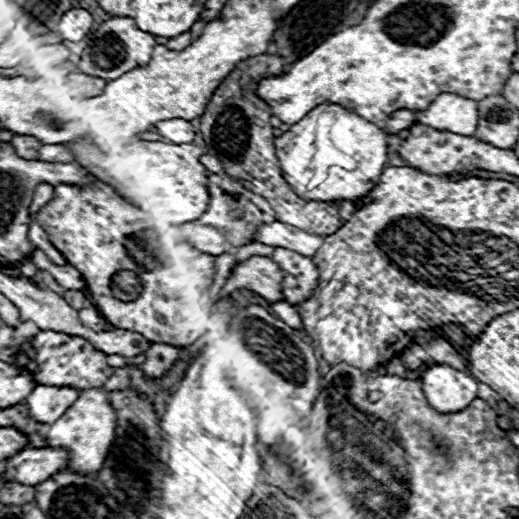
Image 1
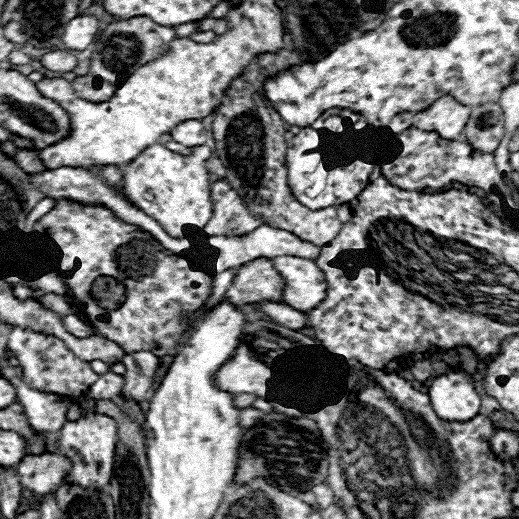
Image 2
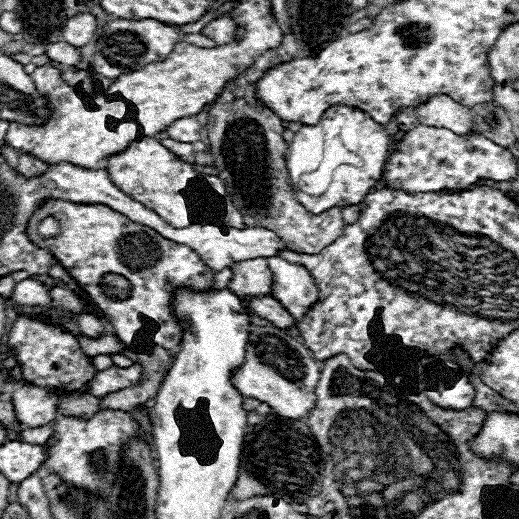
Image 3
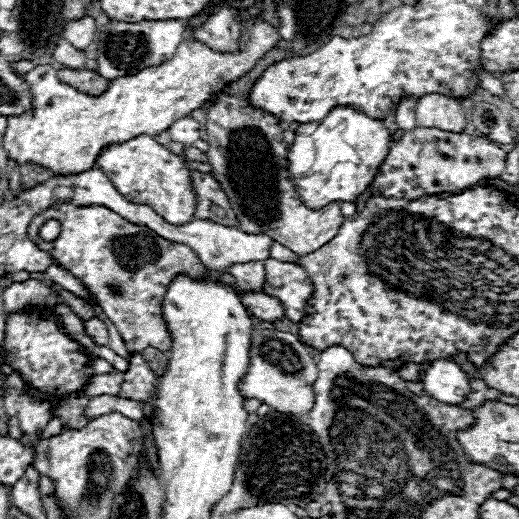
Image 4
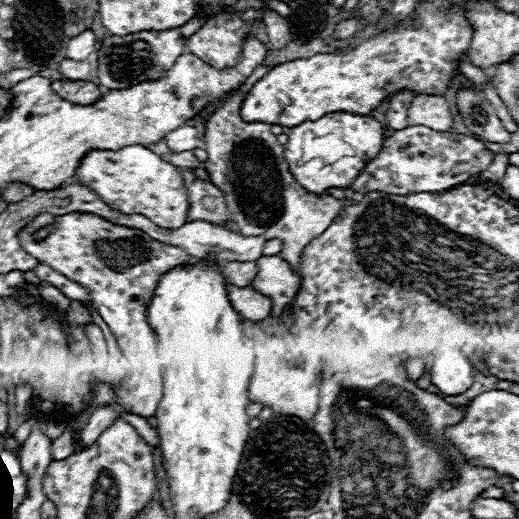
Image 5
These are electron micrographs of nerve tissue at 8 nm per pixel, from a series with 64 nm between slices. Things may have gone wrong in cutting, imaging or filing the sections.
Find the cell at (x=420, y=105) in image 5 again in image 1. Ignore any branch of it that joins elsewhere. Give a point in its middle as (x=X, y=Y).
(x=453, y=113)

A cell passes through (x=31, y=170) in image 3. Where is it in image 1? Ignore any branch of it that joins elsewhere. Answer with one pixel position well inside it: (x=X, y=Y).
(x=28, y=147)

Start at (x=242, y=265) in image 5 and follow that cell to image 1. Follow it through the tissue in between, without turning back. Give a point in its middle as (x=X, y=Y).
(x=259, y=274)

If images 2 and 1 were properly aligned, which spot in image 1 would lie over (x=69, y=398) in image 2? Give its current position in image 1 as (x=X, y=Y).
(x=74, y=394)

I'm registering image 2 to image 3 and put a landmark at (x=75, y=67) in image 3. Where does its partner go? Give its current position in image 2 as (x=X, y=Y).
(x=76, y=74)

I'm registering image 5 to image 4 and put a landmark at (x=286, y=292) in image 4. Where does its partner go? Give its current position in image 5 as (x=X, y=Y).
(x=279, y=291)

